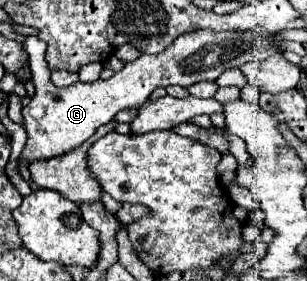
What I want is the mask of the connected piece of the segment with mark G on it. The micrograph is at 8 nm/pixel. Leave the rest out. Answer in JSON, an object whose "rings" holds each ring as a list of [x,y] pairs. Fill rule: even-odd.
{"rings":[[[195,30],[179,36],[167,50],[161,54],[141,54],[137,60],[127,62],[123,70],[113,74],[109,80],[95,80],[91,84],[77,82],[71,88],[57,88],[47,78],[47,62],[45,50],[47,44],[37,36],[25,36],[23,48],[29,56],[31,78],[35,84],[35,96],[23,108],[23,128],[27,132],[27,142],[23,154],[17,160],[19,164],[33,164],[37,160],[51,160],[53,156],[61,156],[71,148],[79,148],[93,132],[111,122],[117,112],[125,108],[139,108],[149,100],[155,88],[167,88],[169,84],[191,86],[203,80],[215,80],[227,68],[241,68],[253,60],[265,60],[275,54],[277,44],[269,44],[267,38],[271,34],[263,32],[209,32]]]}

